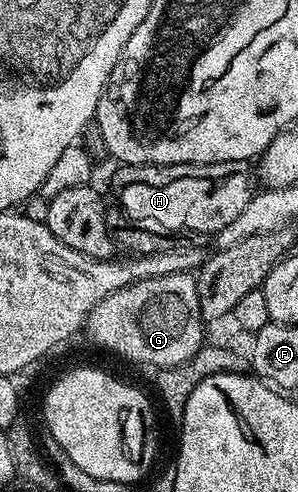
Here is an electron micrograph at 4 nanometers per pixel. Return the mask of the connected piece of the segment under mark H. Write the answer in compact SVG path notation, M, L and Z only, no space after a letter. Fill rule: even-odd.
M213 162L212 164L172 164L171 166L123 165L114 174L118 185L117 205L130 217L131 223L155 232L195 230L213 236L232 224L250 203L256 186L250 183L246 162Z

